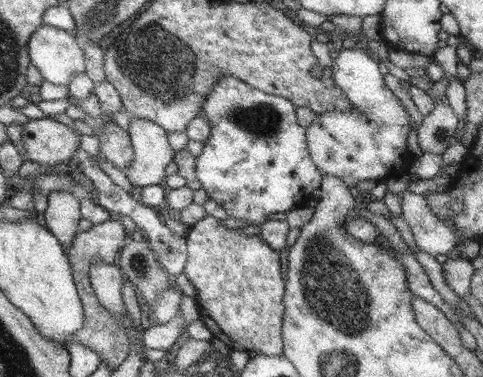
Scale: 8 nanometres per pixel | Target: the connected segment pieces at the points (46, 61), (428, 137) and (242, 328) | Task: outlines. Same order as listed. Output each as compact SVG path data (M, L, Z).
M42 25L29 45L33 64L53 84L70 86L78 74L87 73L86 53L75 34Z
M442 96L434 105L434 109L423 118L419 126L418 144L424 153L442 156L446 148L455 143L454 132L459 120L446 96Z
M206 216L190 227L187 240L187 263L183 274L192 284L200 311L200 320L206 324L213 338L222 340L230 351L258 350L260 355L280 355L284 349L285 303L284 278L280 270L280 256L268 242L258 235L246 235L224 227L216 218Z

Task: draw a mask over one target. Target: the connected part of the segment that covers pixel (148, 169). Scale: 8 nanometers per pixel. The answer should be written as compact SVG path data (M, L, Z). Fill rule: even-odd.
M142 118L131 119L128 130L133 138L134 161L125 175L131 184L136 184L137 190L158 185L175 154L168 143L167 130Z

